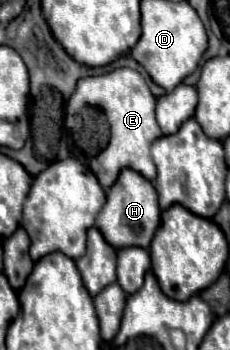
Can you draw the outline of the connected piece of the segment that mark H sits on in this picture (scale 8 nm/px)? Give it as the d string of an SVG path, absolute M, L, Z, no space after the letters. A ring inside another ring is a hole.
M130 168L122 170L114 186L108 190L106 204L96 218L98 230L102 230L102 236L114 248L126 248L126 246L148 248L158 224L160 224L160 206L154 186L136 170Z

